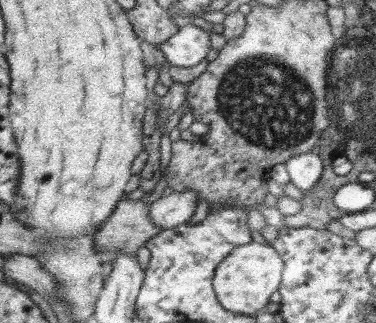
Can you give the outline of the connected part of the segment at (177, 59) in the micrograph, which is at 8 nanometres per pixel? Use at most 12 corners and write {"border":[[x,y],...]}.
{"border":[[188,22],[158,45],[171,66],[193,67],[210,33]]}

